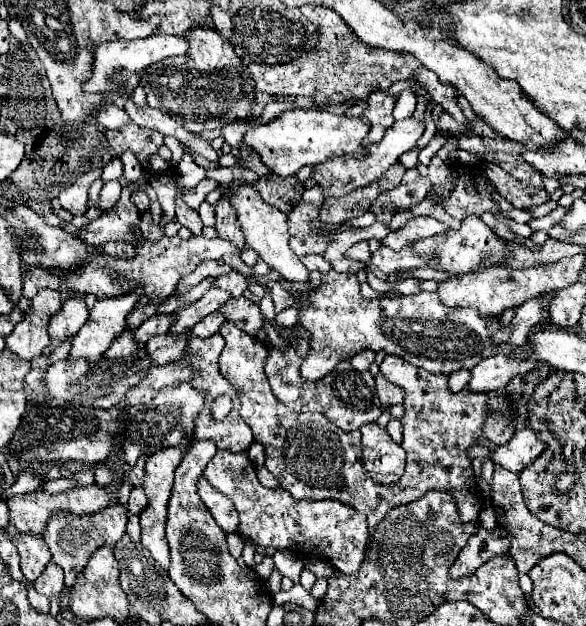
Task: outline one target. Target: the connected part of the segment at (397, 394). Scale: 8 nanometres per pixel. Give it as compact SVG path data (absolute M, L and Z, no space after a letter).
M381 373L375 377L375 385L377 385L377 395L379 395L379 399L381 399L383 409L389 407L389 405L397 405L397 403L403 401L403 391L401 391L401 387L389 383Z

